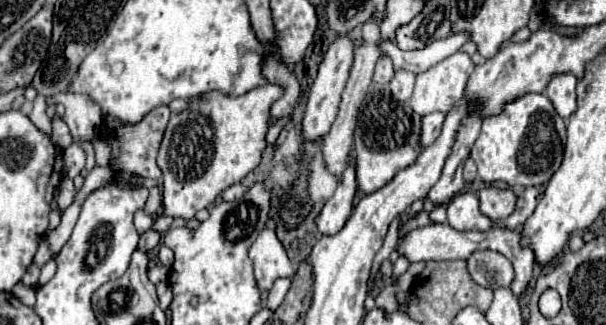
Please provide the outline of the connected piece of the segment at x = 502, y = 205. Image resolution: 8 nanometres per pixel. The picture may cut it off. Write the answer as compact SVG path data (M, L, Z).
M484 186L478 192L480 210L492 220L504 220L514 212L516 192L514 190L500 190L496 186Z

